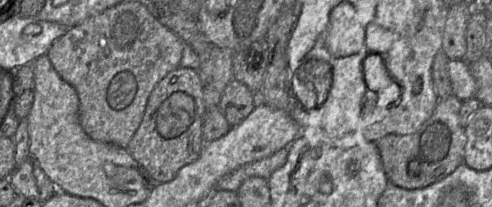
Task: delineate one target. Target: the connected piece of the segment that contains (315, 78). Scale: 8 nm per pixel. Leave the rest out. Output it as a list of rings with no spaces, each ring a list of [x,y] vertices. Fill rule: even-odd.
[[[309,60],[305,64],[299,66],[298,78],[304,79],[306,88],[314,91],[317,105],[321,105],[327,99],[332,86],[332,69],[327,67],[326,61]]]

